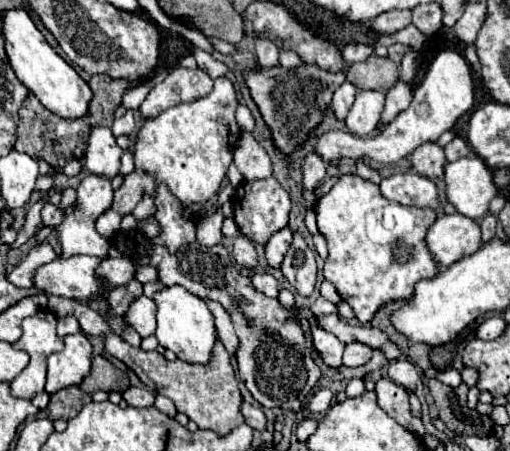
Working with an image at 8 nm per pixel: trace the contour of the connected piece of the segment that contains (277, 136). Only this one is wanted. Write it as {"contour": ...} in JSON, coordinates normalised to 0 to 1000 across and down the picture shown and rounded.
{"contour":[[[592,144],[584,153],[557,153],[557,149],[533,149],[533,153],[510,153],[510,166],[494,166],[494,157],[478,157],[482,188],[494,206],[494,220],[502,224],[518,268],[533,286],[533,304],[541,326],[565,344],[576,326],[592,322],[616,277],[624,277],[639,255],[635,242],[647,237],[655,202],[678,180],[678,166],[667,162],[643,162],[627,157],[627,149]]]}

